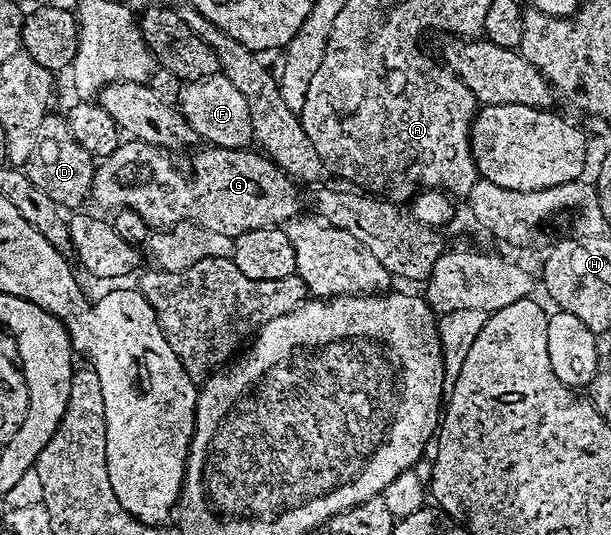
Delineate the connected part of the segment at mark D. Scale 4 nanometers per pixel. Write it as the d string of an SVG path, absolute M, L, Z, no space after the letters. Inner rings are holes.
M51 113L45 118L45 126L41 128L41 137L37 140L35 149L31 157L26 161L23 168L25 176L51 201L55 201L62 209L77 207L86 198L90 198L93 189L93 172L95 170L95 160L93 155L75 139L69 131L68 122L61 119L57 113Z

